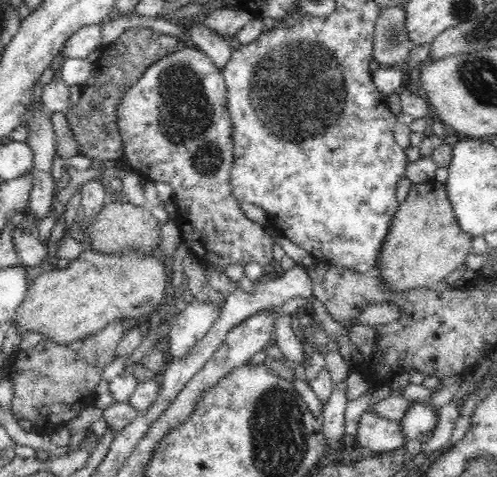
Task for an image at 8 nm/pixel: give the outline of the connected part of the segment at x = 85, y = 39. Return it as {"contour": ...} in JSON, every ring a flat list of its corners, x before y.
{"contour":[[100,24,82,26,64,44,61,51,66,58,87,59,87,56,101,50,102,27]]}

